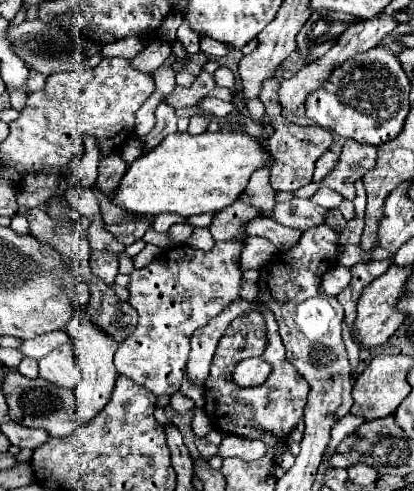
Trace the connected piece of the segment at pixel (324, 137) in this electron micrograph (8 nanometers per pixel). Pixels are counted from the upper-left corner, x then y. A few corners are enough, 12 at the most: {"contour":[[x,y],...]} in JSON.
{"contour":[[279,80],[263,84],[273,134],[267,140],[271,186],[294,192],[312,181],[313,164],[329,150],[321,126],[283,120]]}

